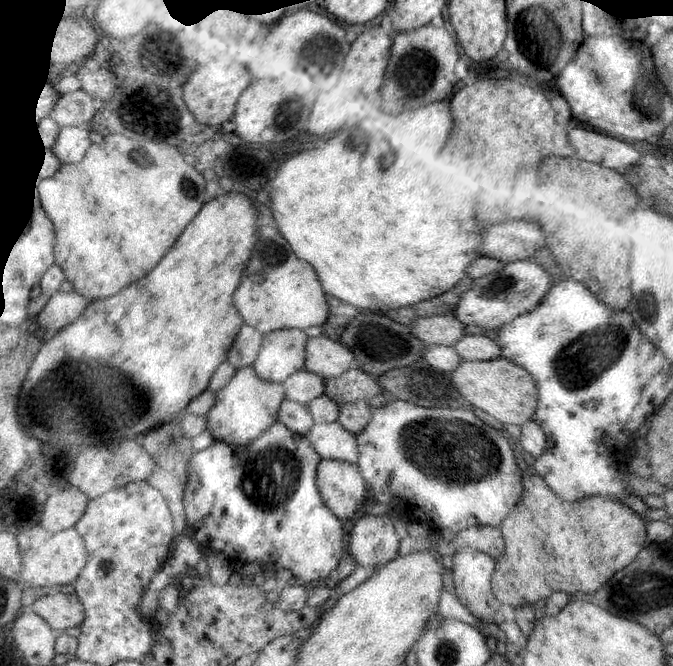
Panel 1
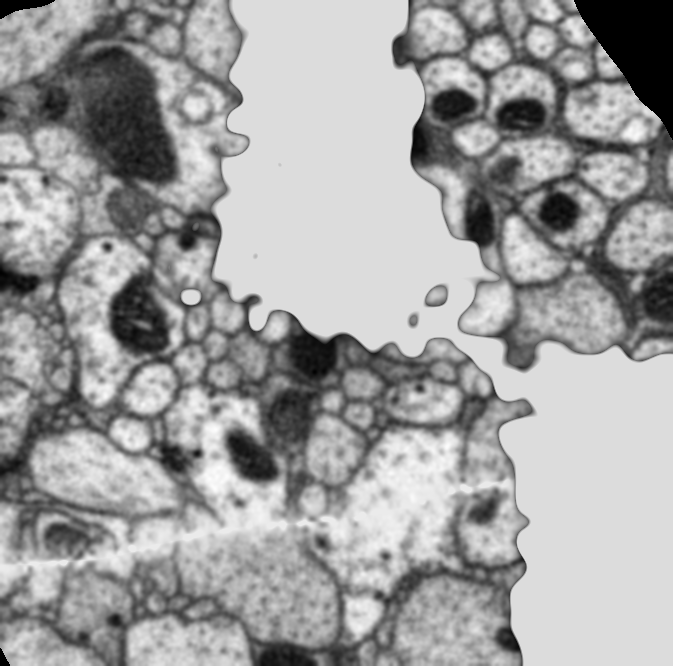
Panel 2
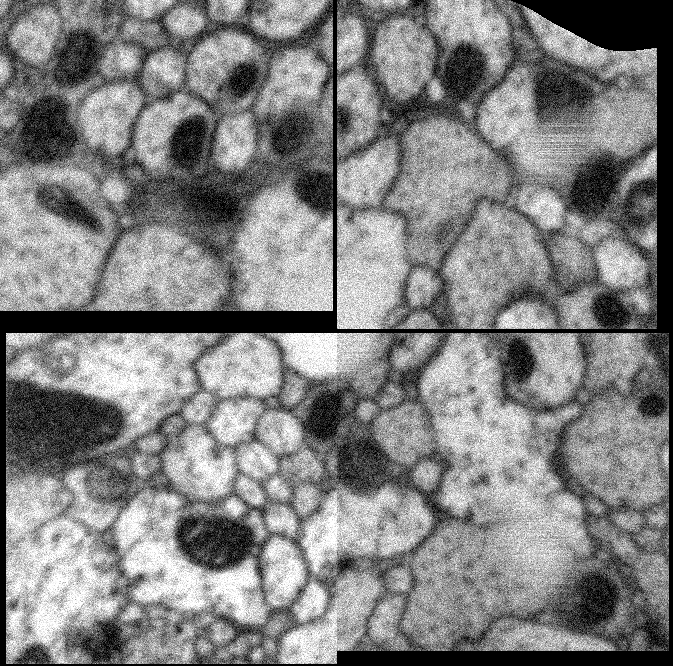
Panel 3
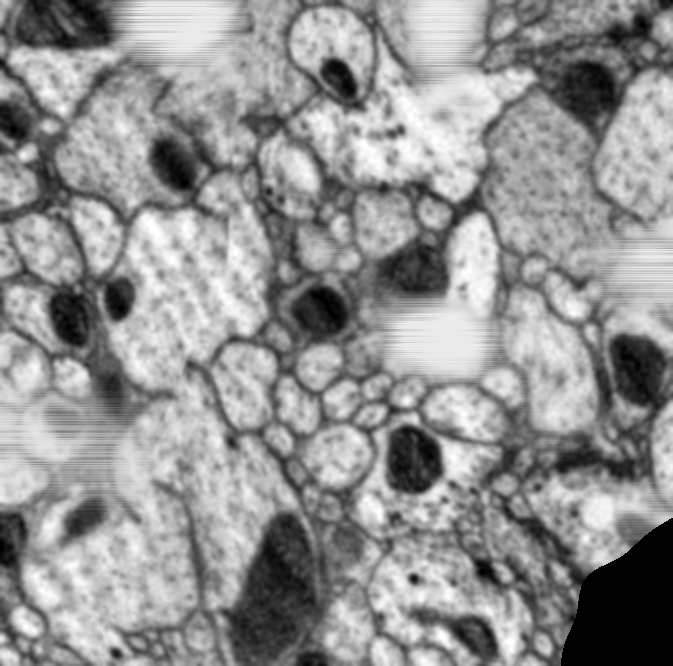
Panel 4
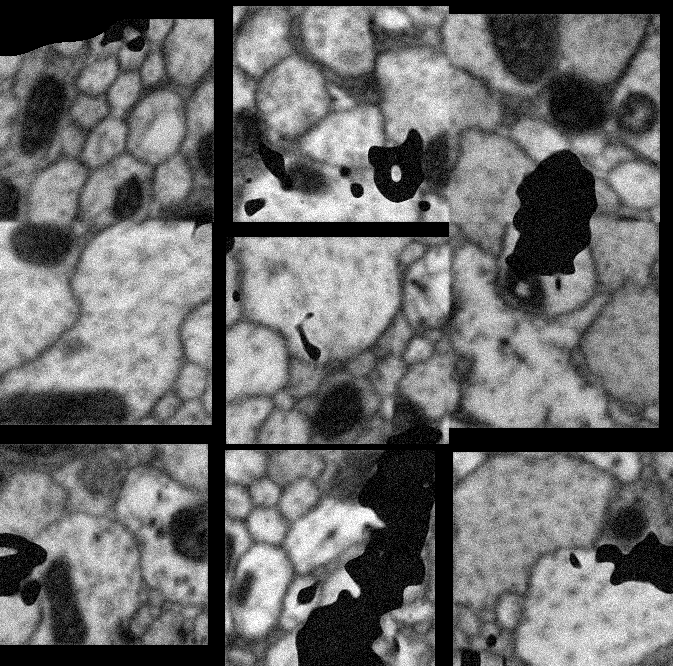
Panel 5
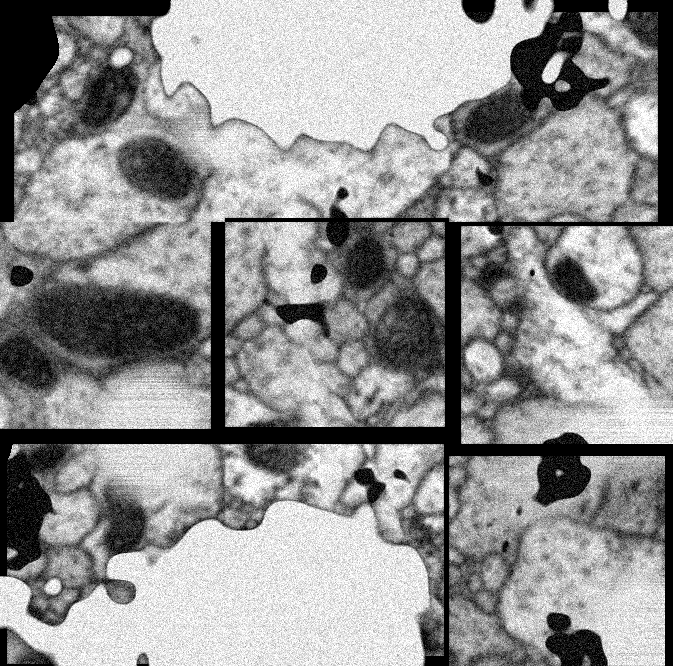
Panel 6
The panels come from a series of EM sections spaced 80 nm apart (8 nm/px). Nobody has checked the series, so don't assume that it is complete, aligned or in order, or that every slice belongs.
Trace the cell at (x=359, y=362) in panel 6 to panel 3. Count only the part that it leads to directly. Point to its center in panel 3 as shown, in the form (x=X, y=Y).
(x=306, y=498)

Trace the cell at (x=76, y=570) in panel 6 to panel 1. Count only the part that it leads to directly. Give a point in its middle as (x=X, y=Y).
(x=64, y=611)

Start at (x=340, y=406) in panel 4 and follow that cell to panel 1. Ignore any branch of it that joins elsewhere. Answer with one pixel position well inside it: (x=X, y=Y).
(x=306, y=385)

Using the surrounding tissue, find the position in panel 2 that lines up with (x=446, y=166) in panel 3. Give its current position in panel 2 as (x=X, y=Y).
(x=583, y=333)

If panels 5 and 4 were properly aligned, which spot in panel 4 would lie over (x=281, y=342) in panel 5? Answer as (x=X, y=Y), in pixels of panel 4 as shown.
(x=240, y=340)

